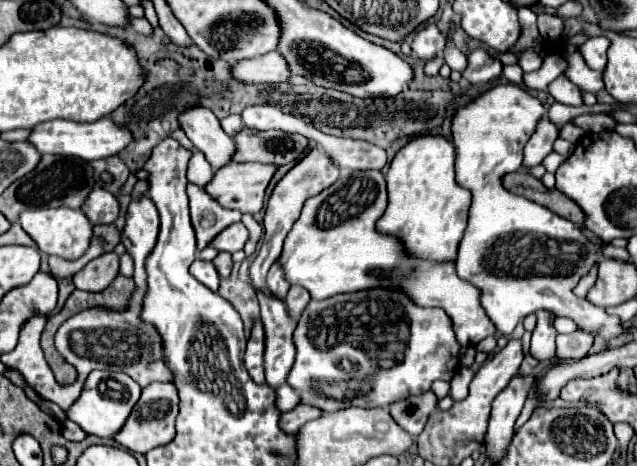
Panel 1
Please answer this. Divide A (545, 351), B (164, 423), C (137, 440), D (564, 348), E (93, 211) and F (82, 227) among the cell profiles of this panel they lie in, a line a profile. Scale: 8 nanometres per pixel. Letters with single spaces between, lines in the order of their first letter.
A
B C
D
E
F

